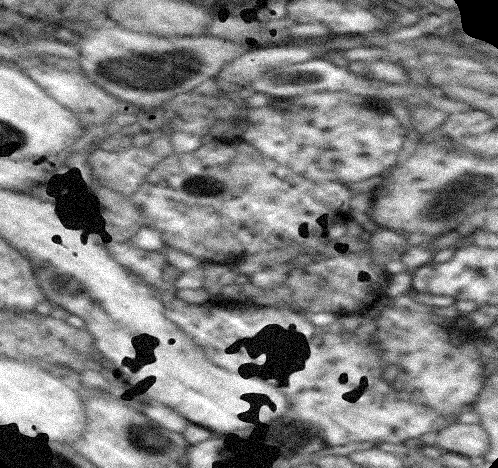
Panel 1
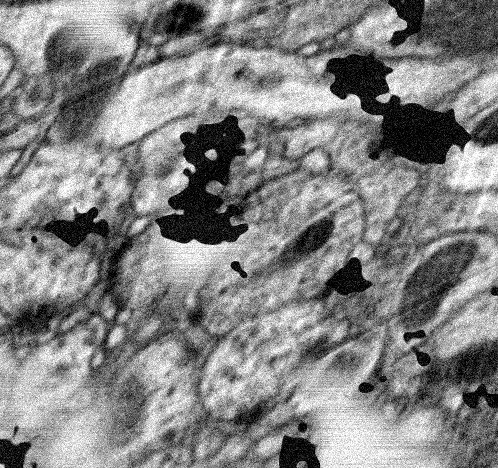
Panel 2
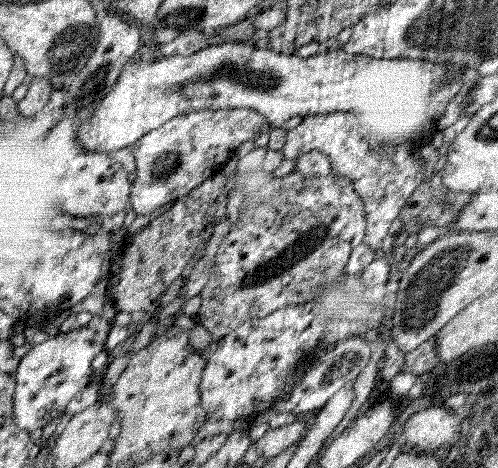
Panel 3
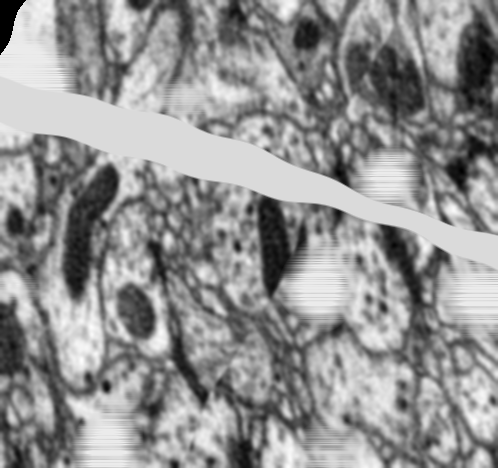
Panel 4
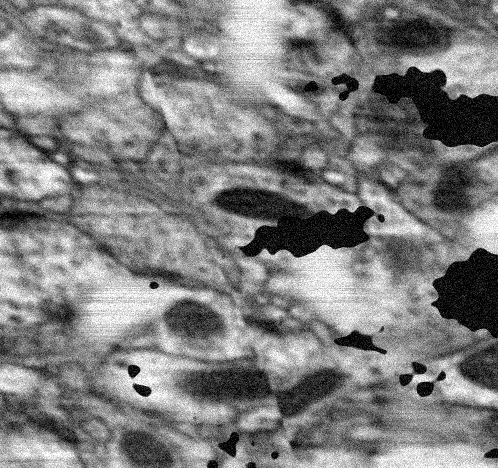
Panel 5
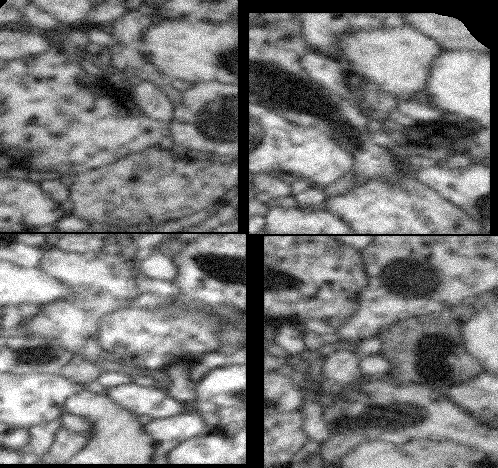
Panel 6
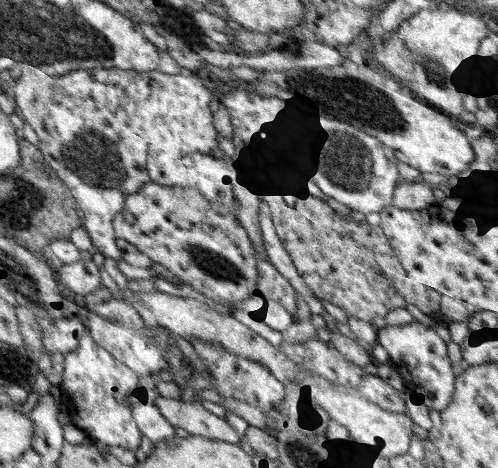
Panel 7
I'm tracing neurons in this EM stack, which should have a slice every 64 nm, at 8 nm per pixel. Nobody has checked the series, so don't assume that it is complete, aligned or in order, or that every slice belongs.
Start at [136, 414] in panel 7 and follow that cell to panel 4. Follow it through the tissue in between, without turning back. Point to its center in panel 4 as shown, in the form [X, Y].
[460, 221]

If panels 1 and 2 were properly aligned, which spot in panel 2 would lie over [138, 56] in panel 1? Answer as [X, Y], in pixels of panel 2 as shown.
[454, 280]

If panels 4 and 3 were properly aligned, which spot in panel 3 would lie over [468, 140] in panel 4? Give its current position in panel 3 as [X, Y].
[409, 393]

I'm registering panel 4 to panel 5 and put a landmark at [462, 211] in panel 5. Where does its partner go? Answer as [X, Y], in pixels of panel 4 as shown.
[295, 20]

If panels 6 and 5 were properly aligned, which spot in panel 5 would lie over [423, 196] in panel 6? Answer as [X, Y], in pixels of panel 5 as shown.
[408, 353]

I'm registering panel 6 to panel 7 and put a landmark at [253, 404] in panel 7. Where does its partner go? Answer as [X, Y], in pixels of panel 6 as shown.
[113, 350]

